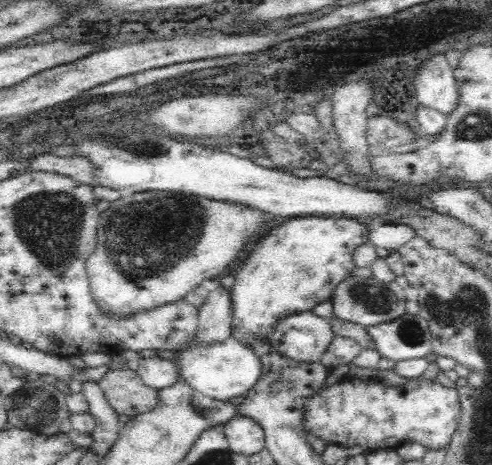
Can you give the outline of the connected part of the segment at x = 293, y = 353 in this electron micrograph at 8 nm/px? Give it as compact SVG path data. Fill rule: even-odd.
M307 311L279 321L268 341L289 359L319 363L335 336L330 319Z

